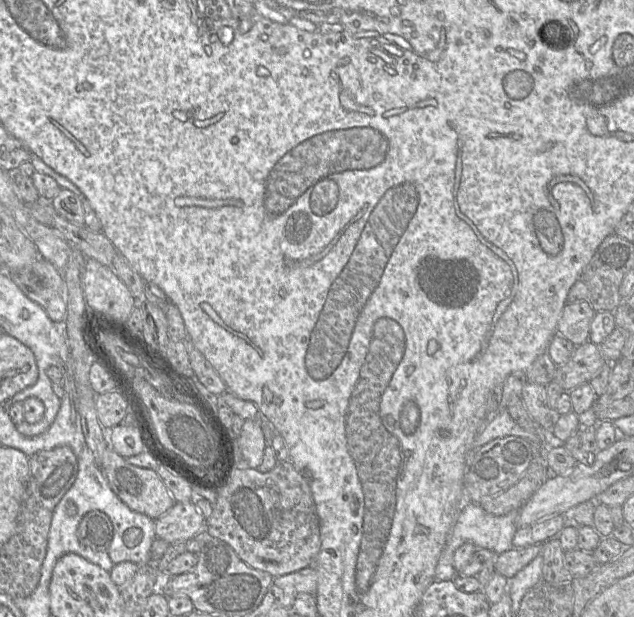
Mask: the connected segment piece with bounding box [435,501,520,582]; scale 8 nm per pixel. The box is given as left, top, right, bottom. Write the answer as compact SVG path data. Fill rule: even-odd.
M465 501L458 519L453 526L445 546L440 554L435 568L435 580L453 581L458 572L454 568L455 551L464 543L471 542L476 548L485 548L493 551L495 554L501 554L511 550L513 546L513 537L517 531L517 518L520 510L513 510L503 516L495 516L487 513L479 504Z

